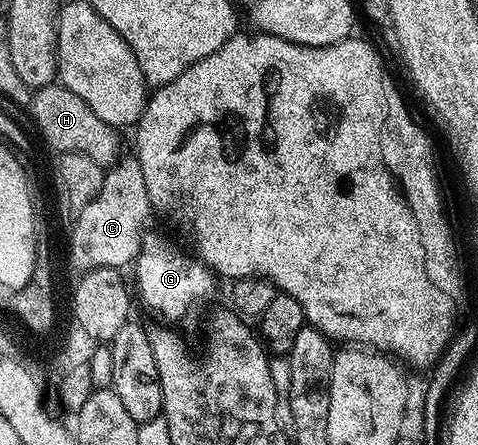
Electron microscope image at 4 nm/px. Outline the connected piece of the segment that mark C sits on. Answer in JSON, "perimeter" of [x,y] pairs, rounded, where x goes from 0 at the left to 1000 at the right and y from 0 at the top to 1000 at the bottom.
{"perimeter":[[[272,364],[236,373],[220,387],[209,429],[167,479],[153,521],[153,539],[138,557],[138,573],[159,613],[195,604],[245,602],[287,584],[297,560],[303,510],[316,488],[314,449],[301,413],[301,393],[287,369]]]}

